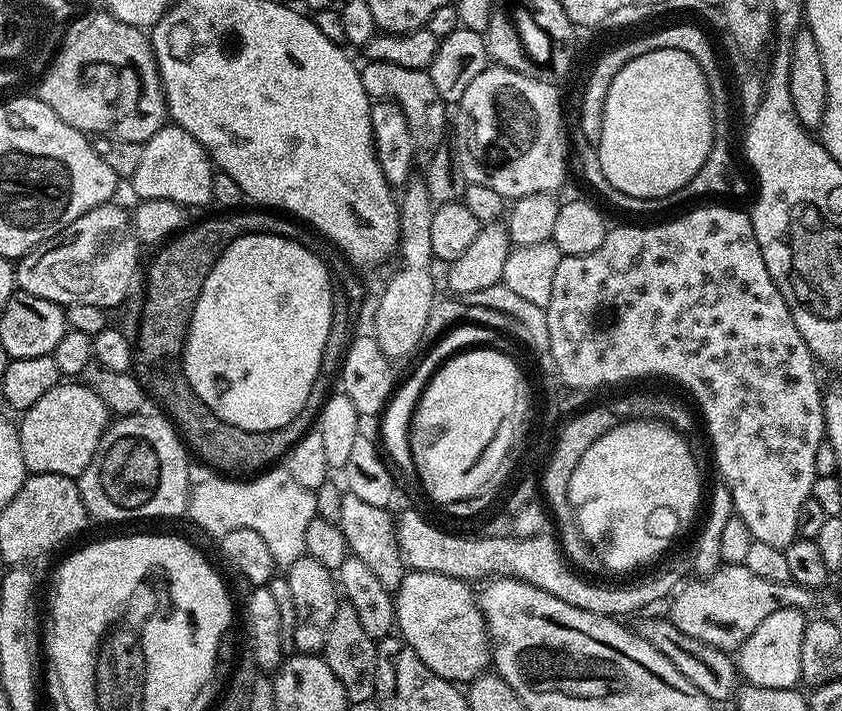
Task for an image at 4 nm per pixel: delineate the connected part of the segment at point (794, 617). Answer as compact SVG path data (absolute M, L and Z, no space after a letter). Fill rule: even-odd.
M795 606L779 608L758 622L758 630L754 630L754 634L750 634L750 638L746 638L746 642L738 649L738 672L747 683L767 688L796 688L801 683L804 615Z

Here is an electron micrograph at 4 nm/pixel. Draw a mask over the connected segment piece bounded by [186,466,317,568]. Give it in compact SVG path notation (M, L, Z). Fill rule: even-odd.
M274 466L251 478L231 478L220 474L212 474L198 483L191 485L188 495L187 517L206 533L219 540L233 530L252 529L257 531L266 546L270 549L277 567L287 568L306 554L306 531L310 522L316 516L316 496L315 493L306 490L299 485L290 472L282 466Z

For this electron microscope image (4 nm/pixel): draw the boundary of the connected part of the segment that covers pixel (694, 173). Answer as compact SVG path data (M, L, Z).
M659 48L650 50L622 66L618 74L610 82L610 90L606 94L606 102L602 110L602 134L600 140L594 146L594 160L601 164L602 174L606 176L606 181L610 182L615 189L622 191L624 194L630 194L636 198L663 198L682 190L688 182L696 180L697 177L705 171L708 155L712 149L712 116L711 116L711 94L708 89L706 78L698 66L698 62L690 54L686 54L677 48Z

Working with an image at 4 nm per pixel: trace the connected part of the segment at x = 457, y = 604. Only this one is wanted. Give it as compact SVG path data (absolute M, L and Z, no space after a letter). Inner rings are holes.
M408 570L404 573L403 582L394 592L399 635L414 650L414 654L418 654L418 658L422 658L422 662L426 662L426 666L434 670L434 674L460 686L467 685L477 676L485 675L487 668L484 667L489 667L490 664L488 623L484 620L477 593L474 588L472 592L472 588L469 581L450 578L446 574Z

